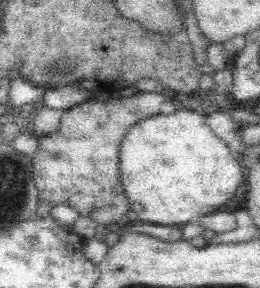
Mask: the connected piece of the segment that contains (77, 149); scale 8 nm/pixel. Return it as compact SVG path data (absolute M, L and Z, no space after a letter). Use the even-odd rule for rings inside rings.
M159 88L151 92L139 91L128 98L84 101L71 110L64 111L60 128L48 136L38 137L38 146L31 155L34 171L33 182L39 189L39 197L46 200L51 208L64 203L78 209L79 215L89 216L98 224L105 226L120 220L131 210L131 202L128 200L120 180L120 144L131 126L140 123L140 120L160 113L160 107L163 102L166 102L167 94L166 88Z

